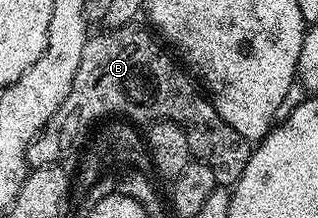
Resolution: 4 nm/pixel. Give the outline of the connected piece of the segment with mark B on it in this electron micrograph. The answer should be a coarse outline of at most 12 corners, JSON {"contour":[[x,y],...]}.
{"contour":[[137,26],[89,38],[27,149],[60,164],[106,117],[170,119],[232,188],[250,140]]}

